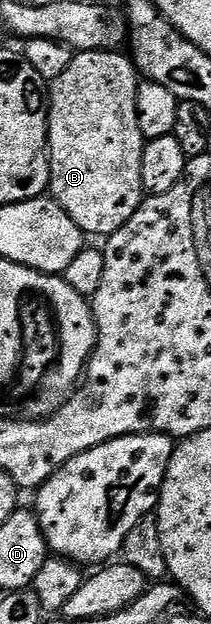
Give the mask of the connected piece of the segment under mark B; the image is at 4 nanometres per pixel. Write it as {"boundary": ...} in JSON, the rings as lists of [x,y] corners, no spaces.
{"boundary":[[[82,50],[74,53],[71,68],[51,83],[49,108],[49,189],[57,202],[75,220],[82,235],[114,234],[142,204],[141,165],[147,139],[139,132],[137,87],[139,71],[132,57],[112,50]]]}

